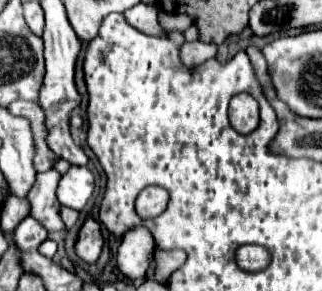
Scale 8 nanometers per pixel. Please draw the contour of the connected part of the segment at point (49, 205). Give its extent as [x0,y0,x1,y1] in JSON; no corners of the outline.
[27,173,65,231]

